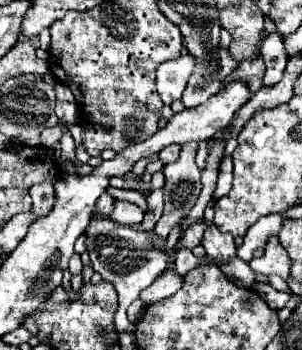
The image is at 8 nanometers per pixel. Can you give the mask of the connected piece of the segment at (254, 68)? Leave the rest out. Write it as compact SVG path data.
M261 59L257 61L243 61L235 73L231 73L231 77L227 81L223 81L223 89L231 83L231 81L247 81L247 87L251 87L251 95L255 95L261 85L263 85L263 77L265 77L265 65Z

